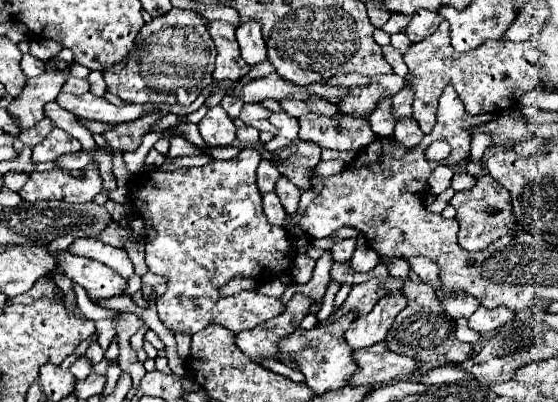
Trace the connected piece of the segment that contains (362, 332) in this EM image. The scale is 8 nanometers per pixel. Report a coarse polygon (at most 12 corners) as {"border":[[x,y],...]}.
{"border":[[391,293],[345,333],[353,349],[381,343],[407,297]]}

